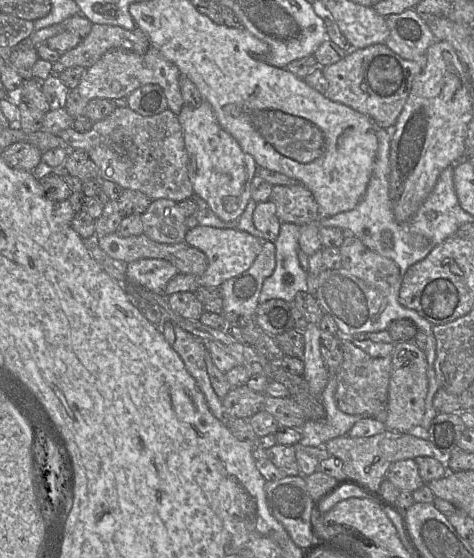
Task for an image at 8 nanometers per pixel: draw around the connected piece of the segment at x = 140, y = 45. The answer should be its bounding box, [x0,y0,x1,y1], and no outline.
[52,24,150,74]

